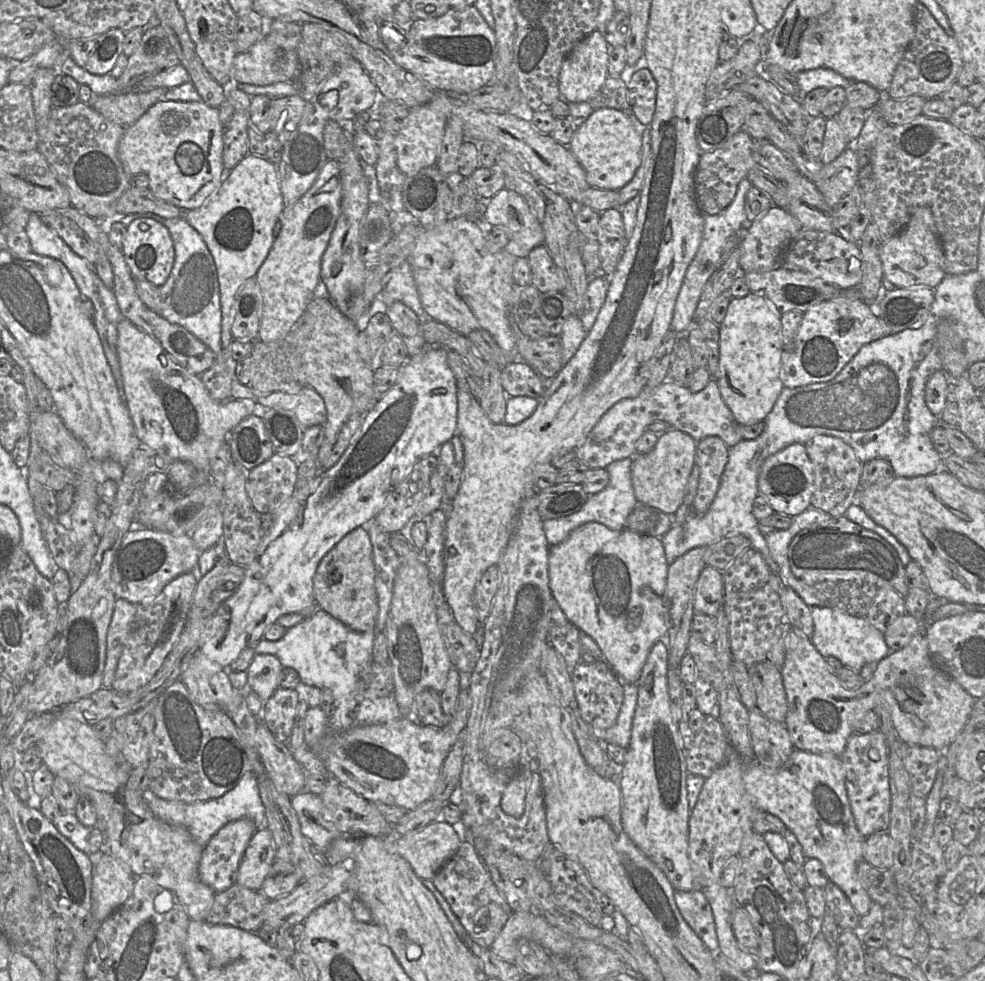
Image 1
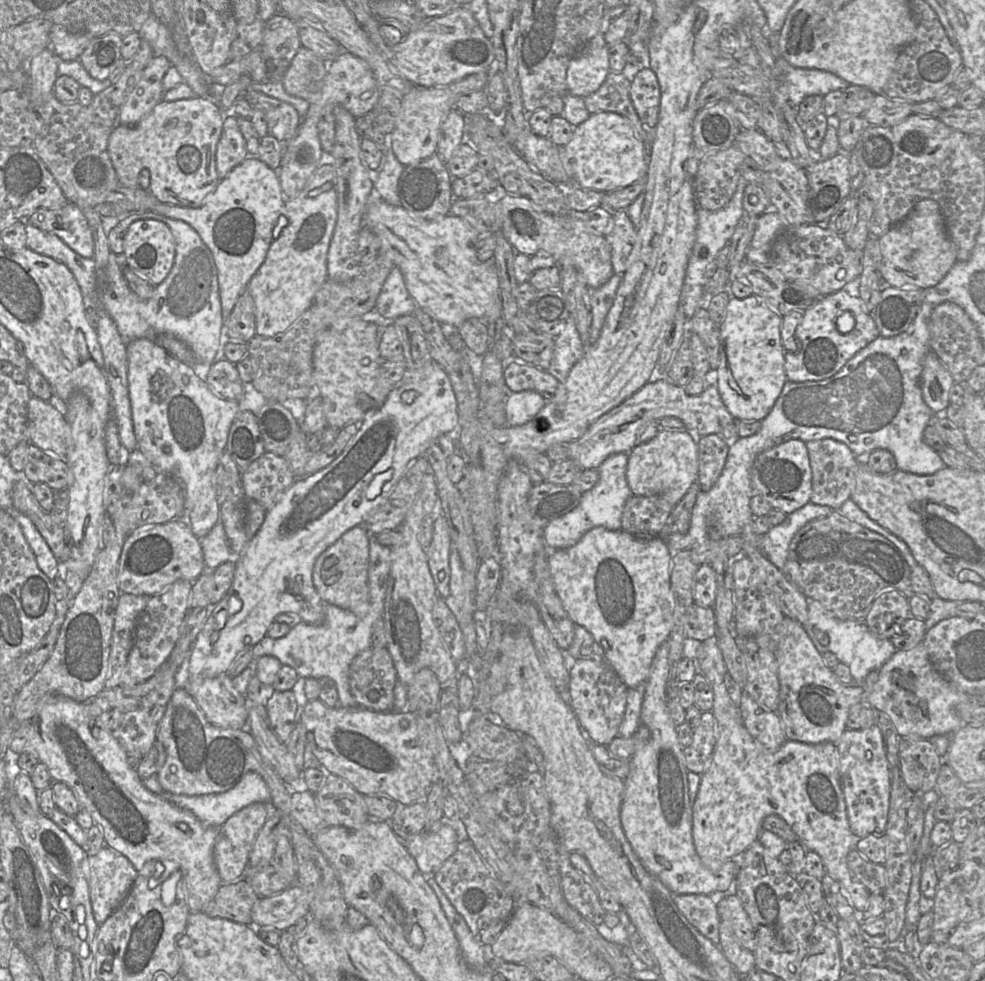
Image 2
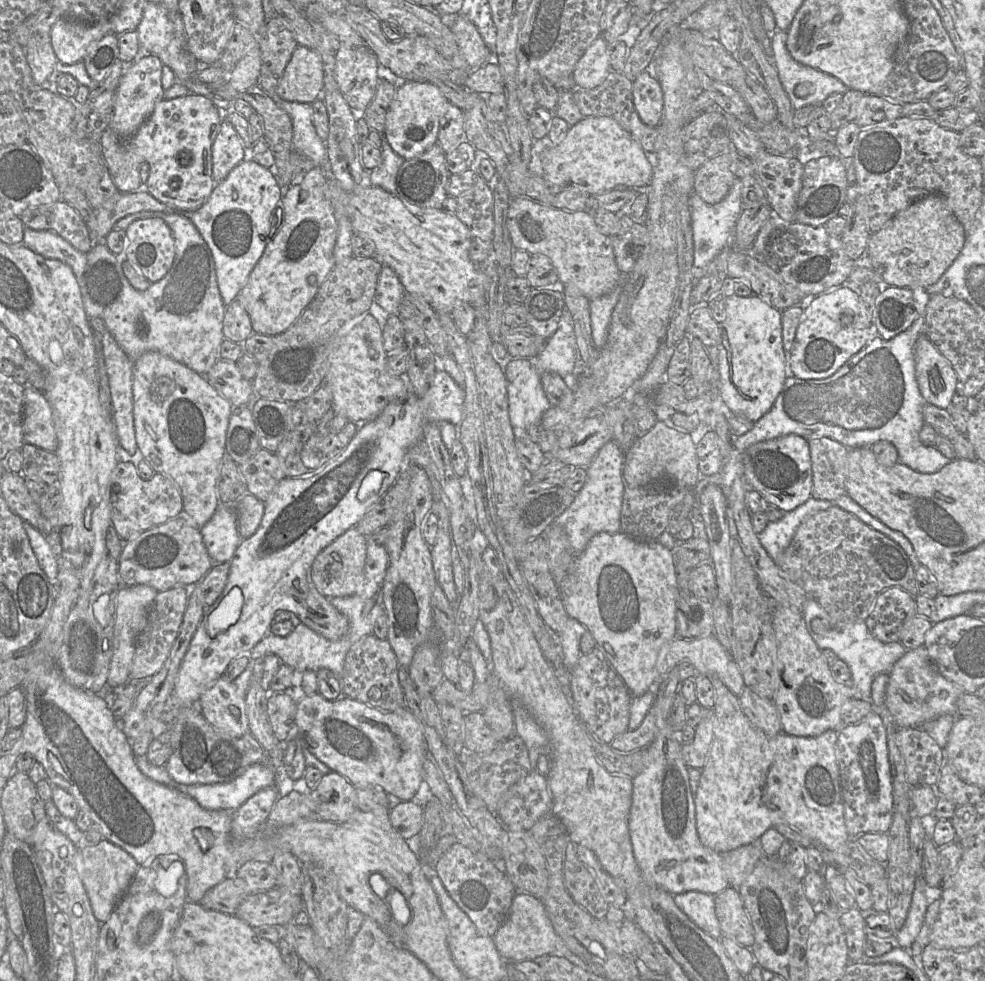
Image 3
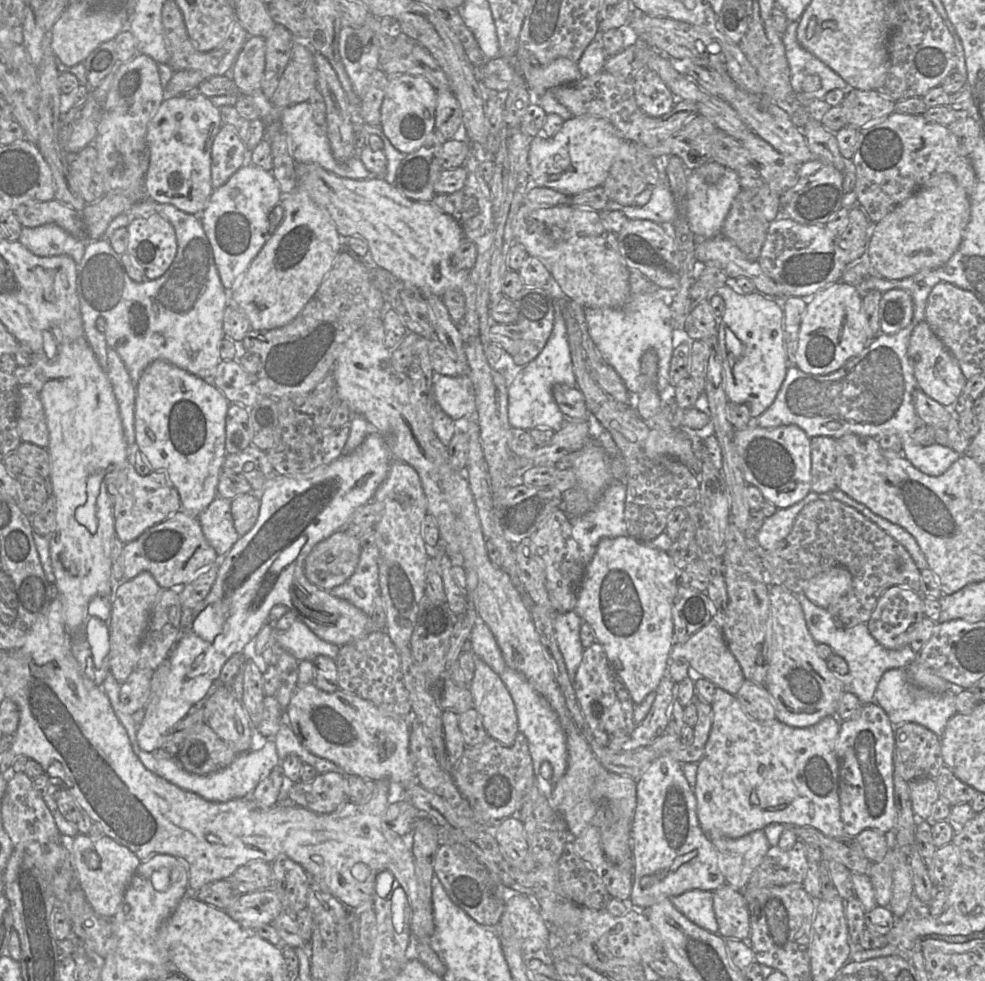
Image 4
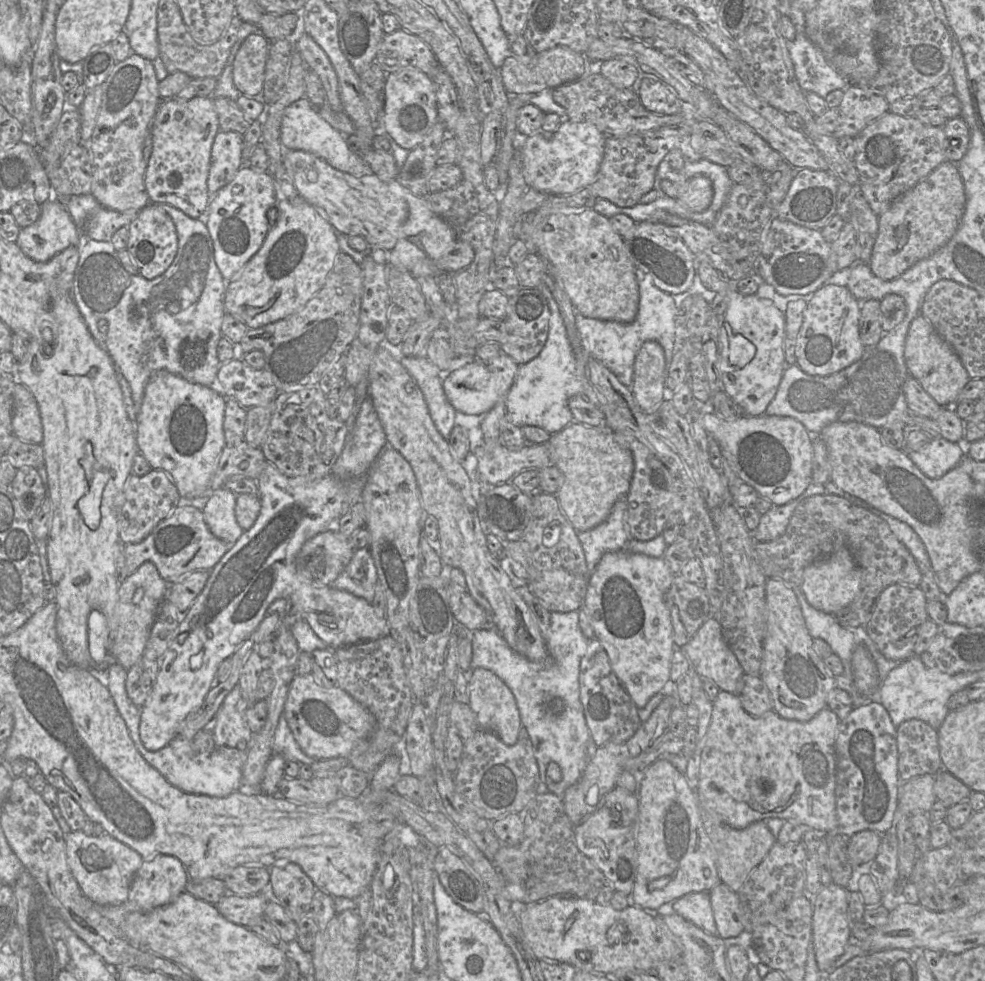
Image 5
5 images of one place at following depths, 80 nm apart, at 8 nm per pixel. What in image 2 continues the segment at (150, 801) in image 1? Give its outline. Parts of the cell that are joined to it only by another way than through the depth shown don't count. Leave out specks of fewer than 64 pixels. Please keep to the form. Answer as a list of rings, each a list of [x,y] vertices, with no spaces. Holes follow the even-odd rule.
[[[253,771],[247,772],[235,786],[225,792],[194,796],[165,791],[159,784],[156,775],[152,775],[142,781],[149,791],[161,796],[179,808],[192,812],[204,825],[211,827],[221,827],[229,817],[252,803],[271,803],[271,794],[266,782],[258,773]]]

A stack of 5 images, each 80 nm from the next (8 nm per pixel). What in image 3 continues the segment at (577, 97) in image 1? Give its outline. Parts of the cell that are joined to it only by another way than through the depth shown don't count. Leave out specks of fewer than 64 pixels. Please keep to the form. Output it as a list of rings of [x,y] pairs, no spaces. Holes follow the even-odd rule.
[[[598,36],[577,62],[572,78],[577,87],[593,89],[604,82],[610,70],[607,42]]]

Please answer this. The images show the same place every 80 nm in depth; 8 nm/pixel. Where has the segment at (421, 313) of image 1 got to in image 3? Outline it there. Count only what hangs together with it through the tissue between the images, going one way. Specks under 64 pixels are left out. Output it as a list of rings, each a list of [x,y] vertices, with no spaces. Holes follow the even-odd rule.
[[[384,265],[377,282],[376,303],[389,314],[398,314],[405,291],[396,272],[391,267]]]

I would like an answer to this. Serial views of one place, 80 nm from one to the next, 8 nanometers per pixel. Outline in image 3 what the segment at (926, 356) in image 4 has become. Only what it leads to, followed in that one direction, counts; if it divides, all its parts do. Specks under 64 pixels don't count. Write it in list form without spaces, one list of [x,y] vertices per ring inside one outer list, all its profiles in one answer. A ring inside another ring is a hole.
[[[926,334],[914,346],[916,379],[926,403],[949,409],[959,381],[950,362],[938,351]]]

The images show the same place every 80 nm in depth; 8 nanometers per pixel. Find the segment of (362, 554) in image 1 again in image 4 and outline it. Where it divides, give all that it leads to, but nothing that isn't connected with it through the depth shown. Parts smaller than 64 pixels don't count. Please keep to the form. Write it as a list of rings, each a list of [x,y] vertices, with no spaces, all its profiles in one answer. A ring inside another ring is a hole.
[[[338,530],[310,551],[304,561],[304,574],[315,586],[330,591],[355,572],[361,549],[358,537]]]

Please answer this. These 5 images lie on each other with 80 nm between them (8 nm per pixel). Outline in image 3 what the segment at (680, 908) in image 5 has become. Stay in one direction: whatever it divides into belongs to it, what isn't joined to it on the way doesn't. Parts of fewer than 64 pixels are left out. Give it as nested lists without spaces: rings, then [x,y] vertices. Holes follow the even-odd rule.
[[[688,891],[673,896],[677,907],[700,929],[715,939],[722,938],[722,931],[715,911],[715,895]]]

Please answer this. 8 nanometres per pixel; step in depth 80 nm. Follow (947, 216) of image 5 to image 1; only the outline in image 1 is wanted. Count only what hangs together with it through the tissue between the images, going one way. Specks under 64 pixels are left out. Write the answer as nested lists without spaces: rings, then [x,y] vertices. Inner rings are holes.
[[[929,207],[917,208],[907,225],[882,244],[881,262],[884,278],[897,288],[930,287],[935,289],[938,286],[946,276],[944,254]]]

